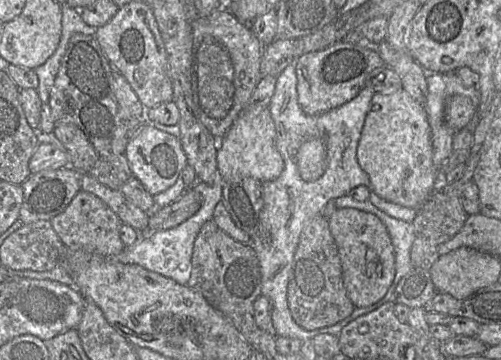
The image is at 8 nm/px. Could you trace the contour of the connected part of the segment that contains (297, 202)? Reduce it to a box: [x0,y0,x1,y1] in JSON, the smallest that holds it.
[251,62,375,342]

